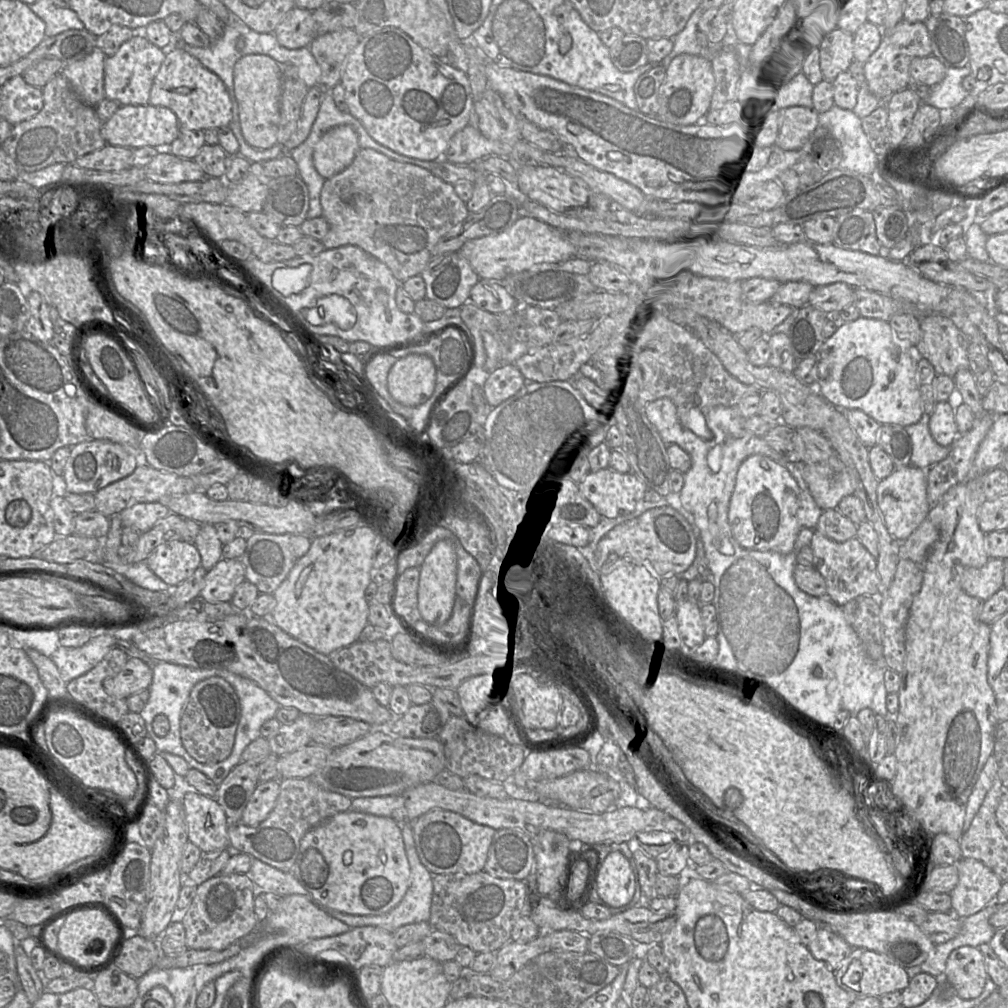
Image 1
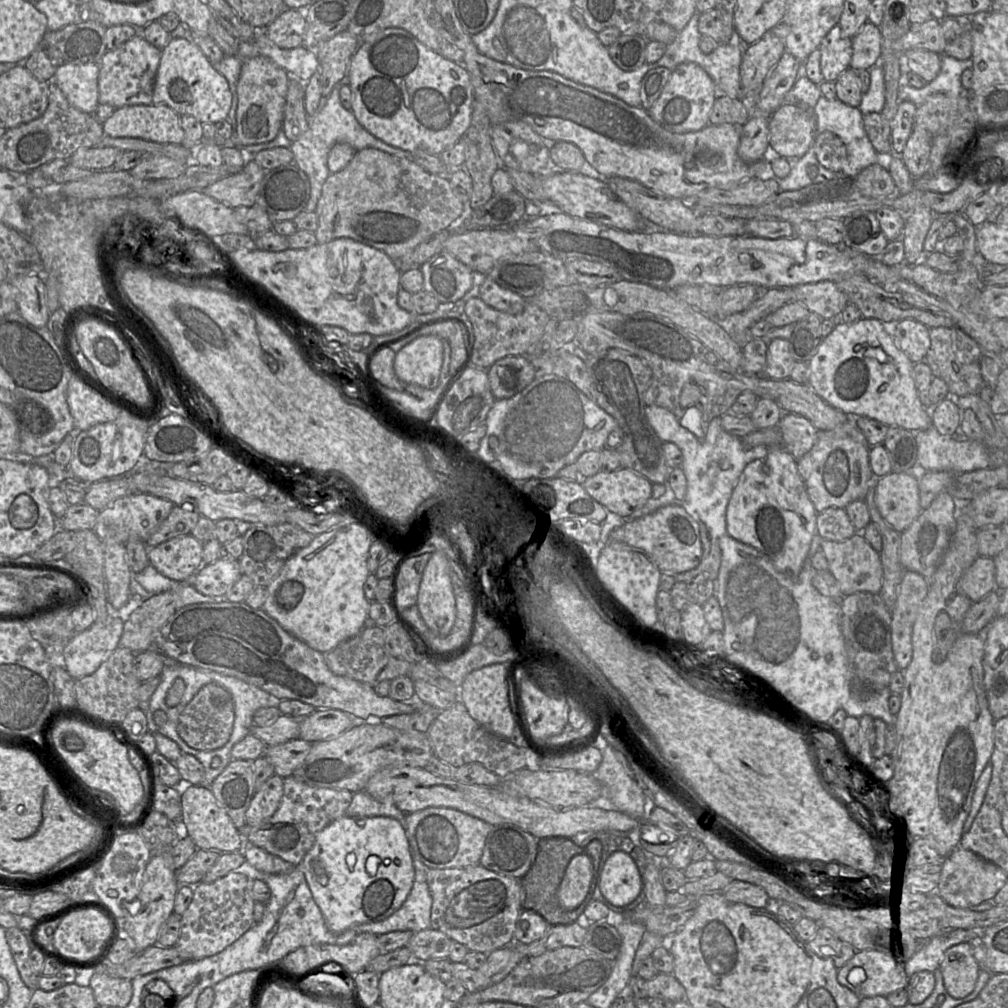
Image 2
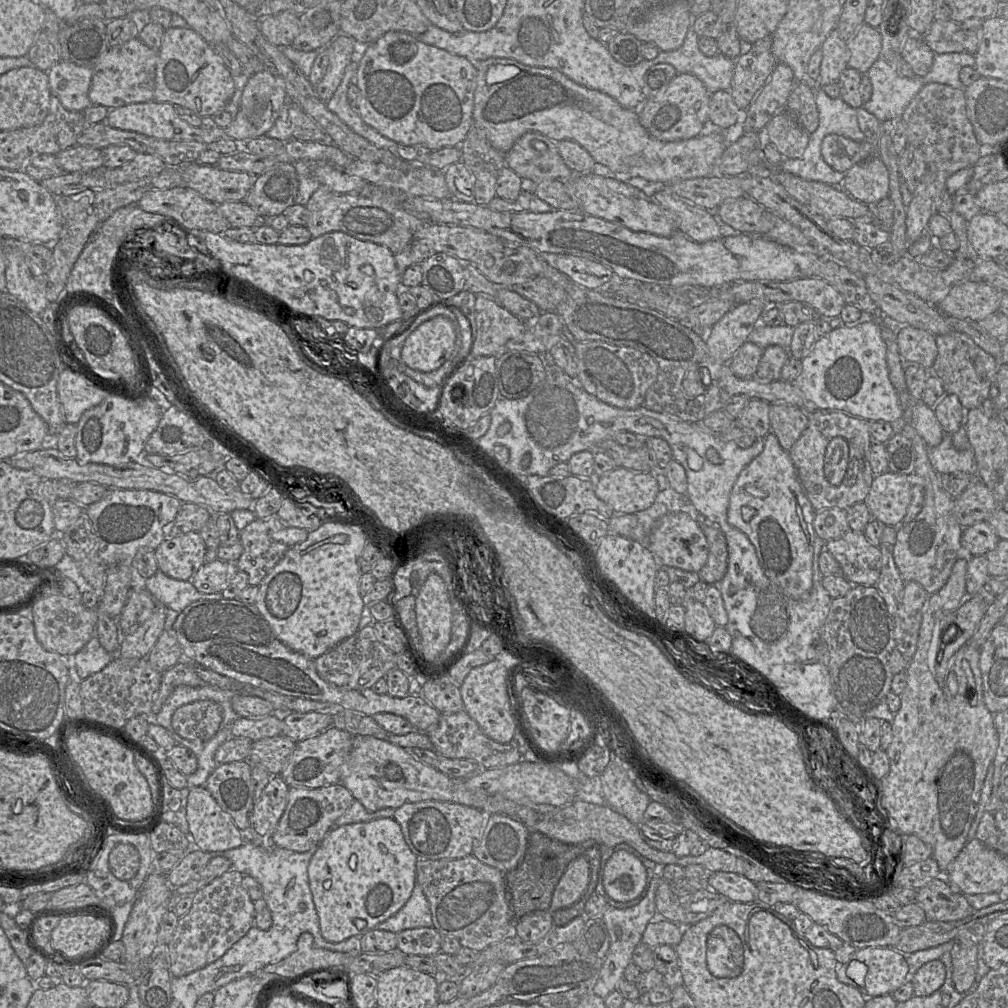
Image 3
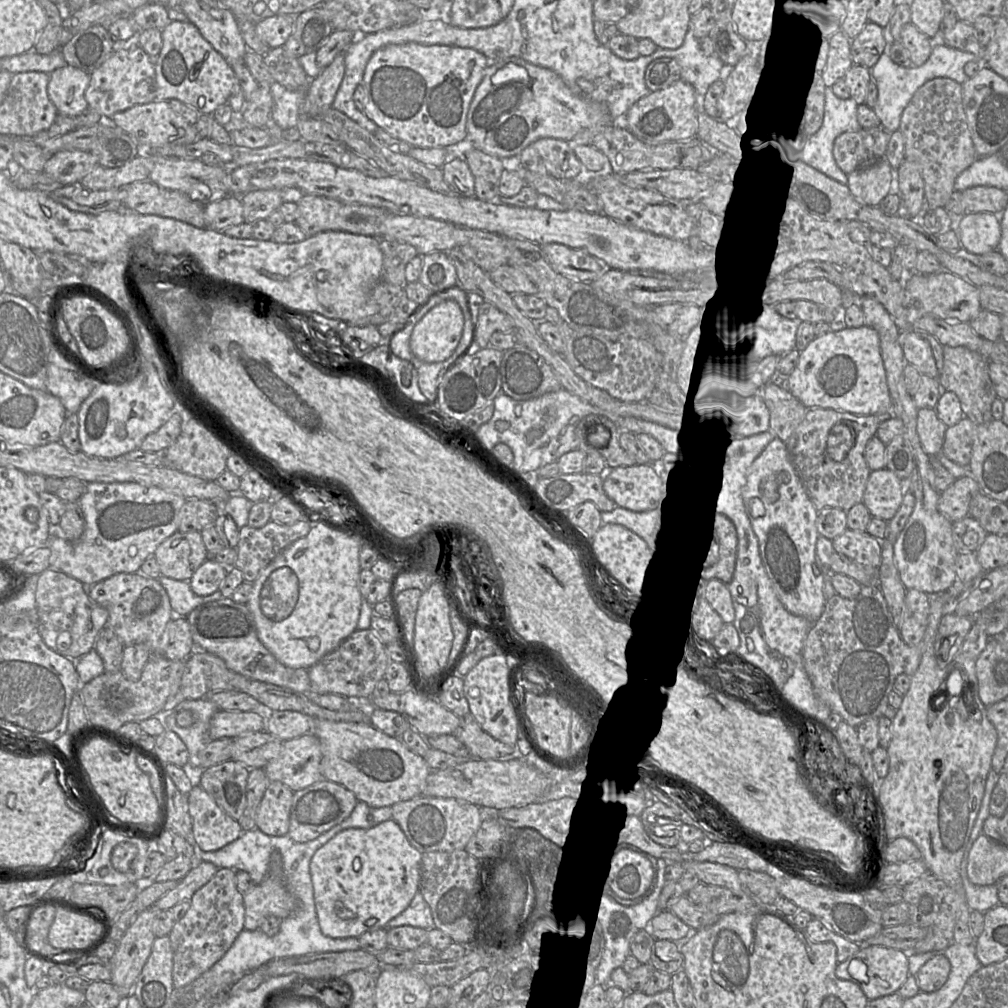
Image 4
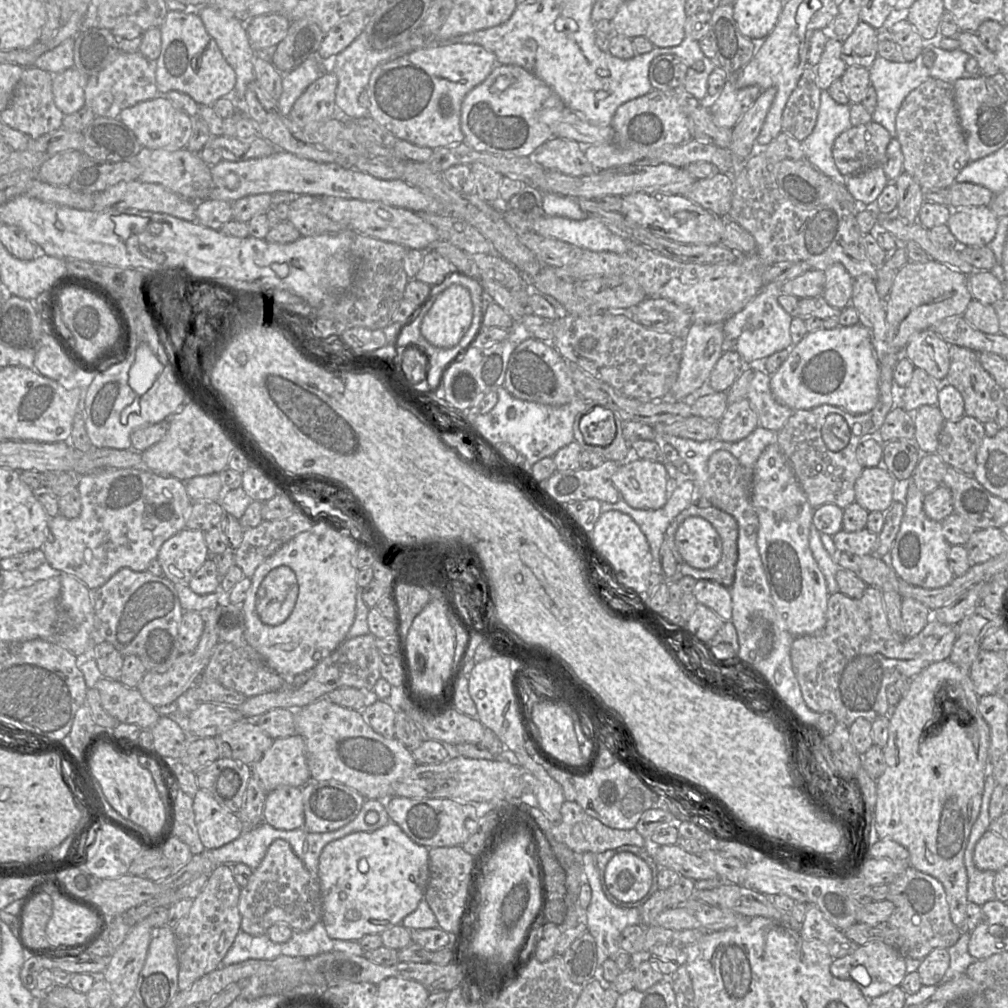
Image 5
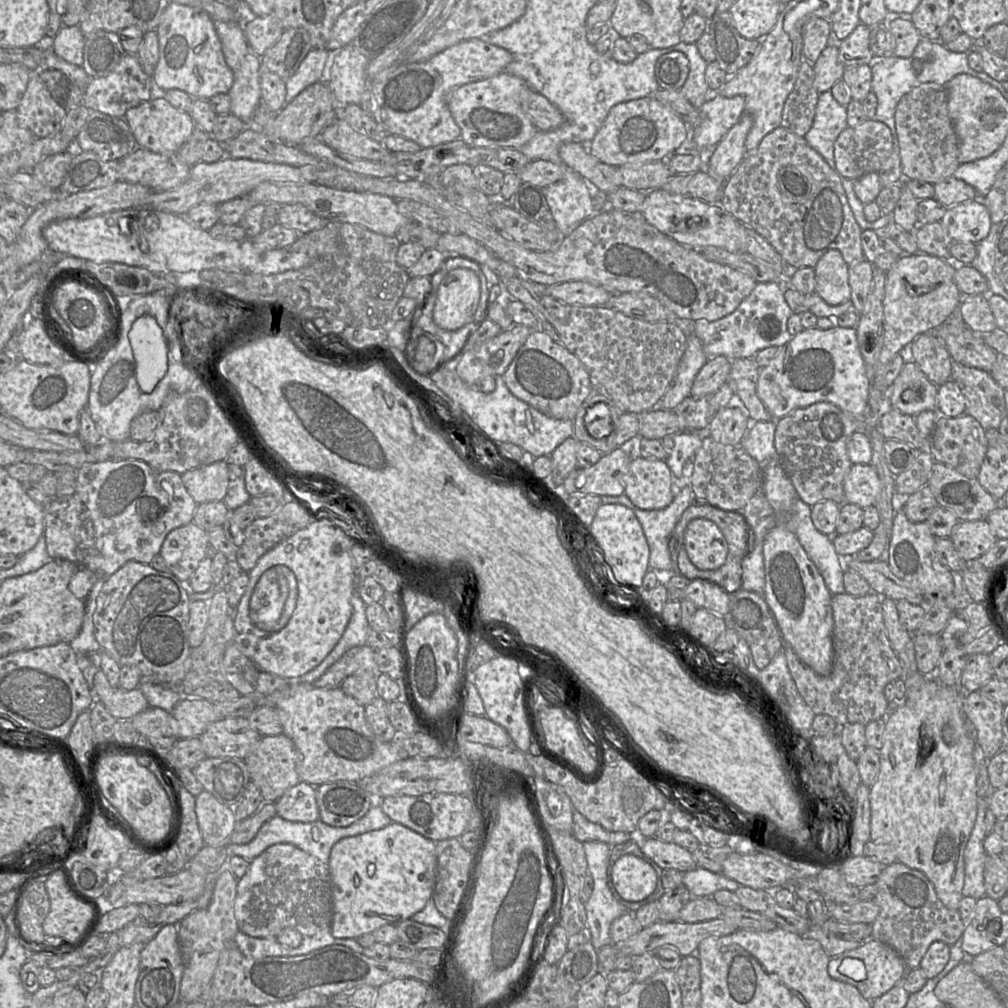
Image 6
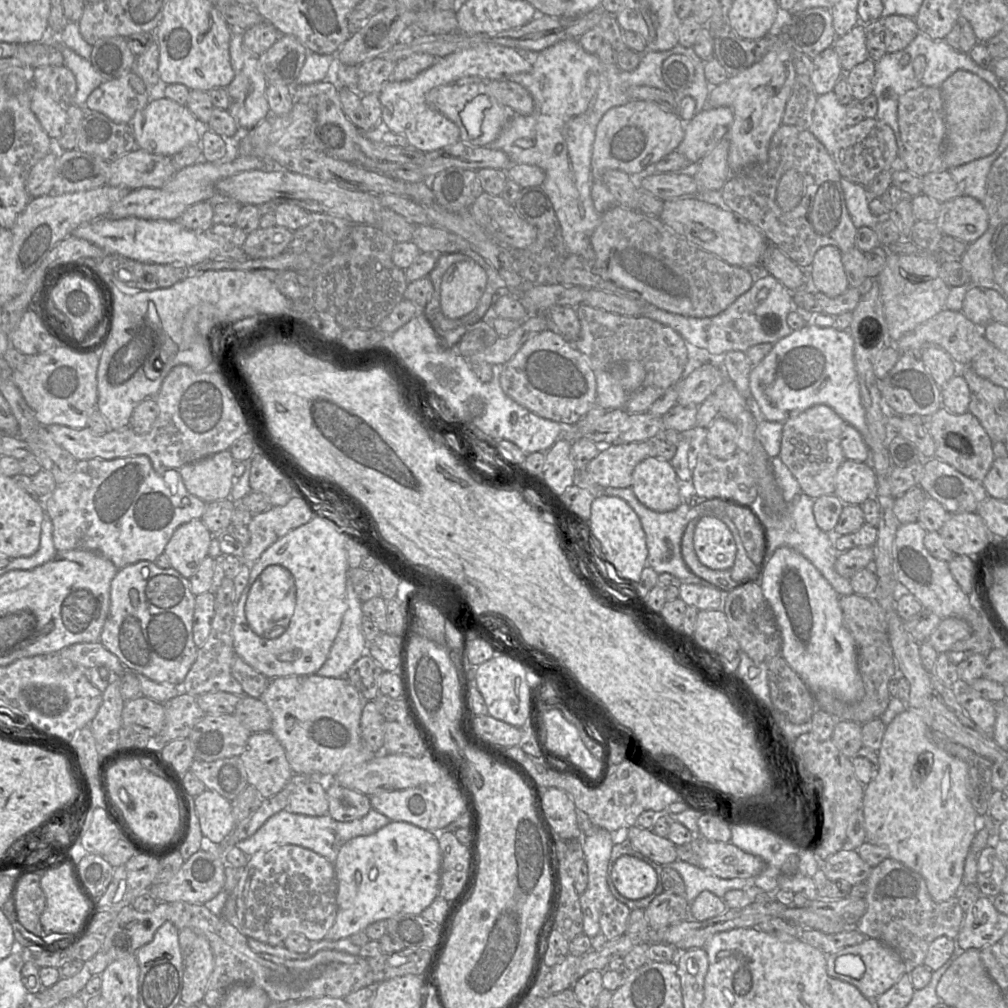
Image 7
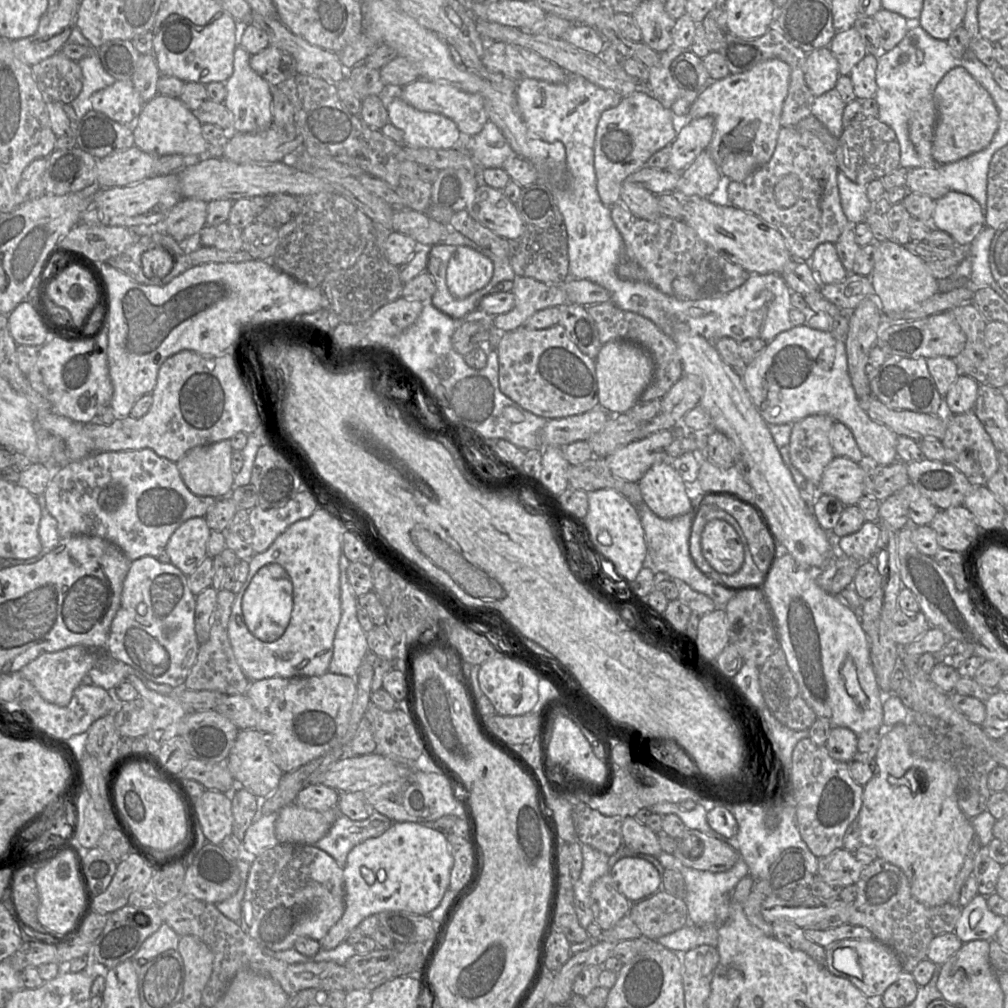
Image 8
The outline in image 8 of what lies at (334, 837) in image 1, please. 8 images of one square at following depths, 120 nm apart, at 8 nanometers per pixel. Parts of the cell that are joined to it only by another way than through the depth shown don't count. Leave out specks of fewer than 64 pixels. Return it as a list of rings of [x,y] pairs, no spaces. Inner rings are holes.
[[[394,822],[381,836],[356,845],[343,867],[345,908],[341,918],[319,940],[320,948],[330,950],[346,940],[350,932],[366,917],[386,910],[428,915],[442,900],[449,887],[454,859],[445,833],[416,822]]]

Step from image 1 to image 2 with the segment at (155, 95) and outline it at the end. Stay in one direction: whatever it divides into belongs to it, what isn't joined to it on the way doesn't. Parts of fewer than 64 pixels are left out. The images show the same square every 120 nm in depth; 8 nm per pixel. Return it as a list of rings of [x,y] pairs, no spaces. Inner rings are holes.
[[[171,37],[161,51],[162,57],[154,82],[152,104],[167,105],[177,114],[190,115],[202,124],[215,124],[227,119],[232,104],[228,82],[201,49],[189,37]]]

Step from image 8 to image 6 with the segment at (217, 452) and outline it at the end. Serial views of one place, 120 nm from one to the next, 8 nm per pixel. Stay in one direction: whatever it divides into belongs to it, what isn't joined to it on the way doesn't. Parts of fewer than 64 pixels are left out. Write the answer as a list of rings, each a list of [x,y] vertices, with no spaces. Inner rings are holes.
[[[221,460],[181,474],[187,492],[197,504],[224,499],[230,484],[228,465]]]

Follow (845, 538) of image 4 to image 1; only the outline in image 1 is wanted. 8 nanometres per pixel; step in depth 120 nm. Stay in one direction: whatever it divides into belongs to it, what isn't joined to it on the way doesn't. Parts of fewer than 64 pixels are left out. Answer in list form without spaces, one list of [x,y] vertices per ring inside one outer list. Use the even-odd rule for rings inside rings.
[[[814,530],[809,545],[814,554],[814,568],[822,575],[827,588],[827,597],[839,606],[860,595],[880,596],[877,560],[867,551],[857,537],[845,542],[836,542],[820,531]]]

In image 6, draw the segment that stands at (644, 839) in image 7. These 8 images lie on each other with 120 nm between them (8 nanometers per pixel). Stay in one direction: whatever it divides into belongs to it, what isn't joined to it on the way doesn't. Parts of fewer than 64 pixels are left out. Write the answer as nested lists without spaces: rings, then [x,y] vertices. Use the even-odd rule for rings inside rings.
[[[656,837],[641,840],[641,851],[661,869],[687,872],[697,867],[692,853],[674,842],[664,842]]]

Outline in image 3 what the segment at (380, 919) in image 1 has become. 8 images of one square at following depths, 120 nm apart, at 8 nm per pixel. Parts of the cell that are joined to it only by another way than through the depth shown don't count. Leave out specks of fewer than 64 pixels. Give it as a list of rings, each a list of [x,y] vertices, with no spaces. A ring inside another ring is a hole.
[[[416,882],[410,898],[404,906],[375,929],[399,933],[407,929],[433,926],[429,902],[421,886]]]

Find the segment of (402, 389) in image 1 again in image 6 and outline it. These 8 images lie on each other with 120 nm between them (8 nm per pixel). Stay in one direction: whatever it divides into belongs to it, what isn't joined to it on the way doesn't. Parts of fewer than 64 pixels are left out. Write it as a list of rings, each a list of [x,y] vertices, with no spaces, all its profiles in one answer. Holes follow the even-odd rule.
[[[466,268],[449,271],[436,292],[432,320],[445,331],[456,331],[472,322],[480,299],[480,281]]]

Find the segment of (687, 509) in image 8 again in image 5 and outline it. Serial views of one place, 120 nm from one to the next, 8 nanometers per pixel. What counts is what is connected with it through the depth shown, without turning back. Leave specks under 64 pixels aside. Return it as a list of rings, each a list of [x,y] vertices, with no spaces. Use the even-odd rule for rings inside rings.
[[[631,456],[620,463],[612,481],[632,508],[657,510],[668,501],[668,473],[663,463]]]

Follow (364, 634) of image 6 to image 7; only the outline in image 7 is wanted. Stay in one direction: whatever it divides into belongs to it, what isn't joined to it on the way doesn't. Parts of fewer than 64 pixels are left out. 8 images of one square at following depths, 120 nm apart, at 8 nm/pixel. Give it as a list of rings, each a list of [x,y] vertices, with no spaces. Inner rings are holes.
[[[350,568],[347,571],[347,610],[328,657],[316,673],[322,677],[345,677],[352,665],[366,652],[368,643],[362,630],[362,601],[353,588]]]

